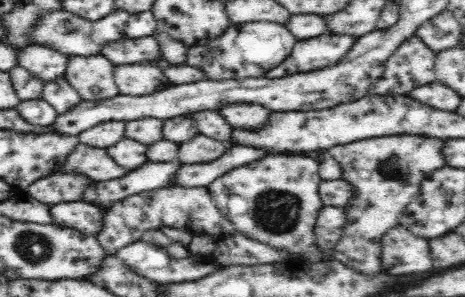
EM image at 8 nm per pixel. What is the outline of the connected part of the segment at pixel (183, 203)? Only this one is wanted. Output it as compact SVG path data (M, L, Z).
M170 186L162 190L144 192L138 196L130 196L122 202L114 202L114 206L102 208L104 226L96 237L107 254L114 255L117 250L127 244L140 241L144 230L168 226L181 228L190 234L212 234L212 236L228 236L236 233L236 227L214 206L214 200L206 188L180 188Z

